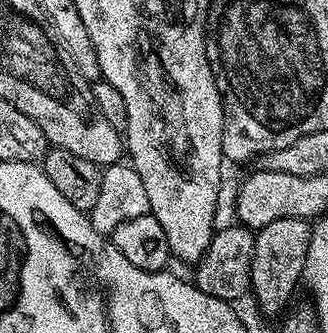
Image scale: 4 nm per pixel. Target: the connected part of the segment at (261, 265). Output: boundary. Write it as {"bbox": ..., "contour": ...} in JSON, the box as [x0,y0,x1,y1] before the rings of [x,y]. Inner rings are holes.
{"bbox":[250,218,311,317],"contour":[[[279,218],[277,222],[268,222],[268,226],[257,229],[252,250],[250,292],[264,315],[277,317],[287,311],[294,287],[300,284],[306,271],[311,231],[311,221],[300,218]]]}

